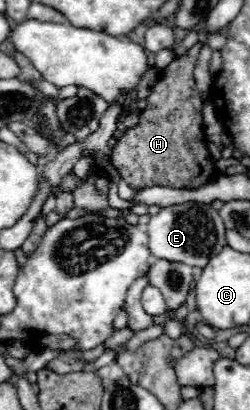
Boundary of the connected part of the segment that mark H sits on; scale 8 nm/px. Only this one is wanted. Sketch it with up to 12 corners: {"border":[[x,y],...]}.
{"border":[[165,67],[111,151],[123,181],[197,189],[217,177],[193,67]]}

